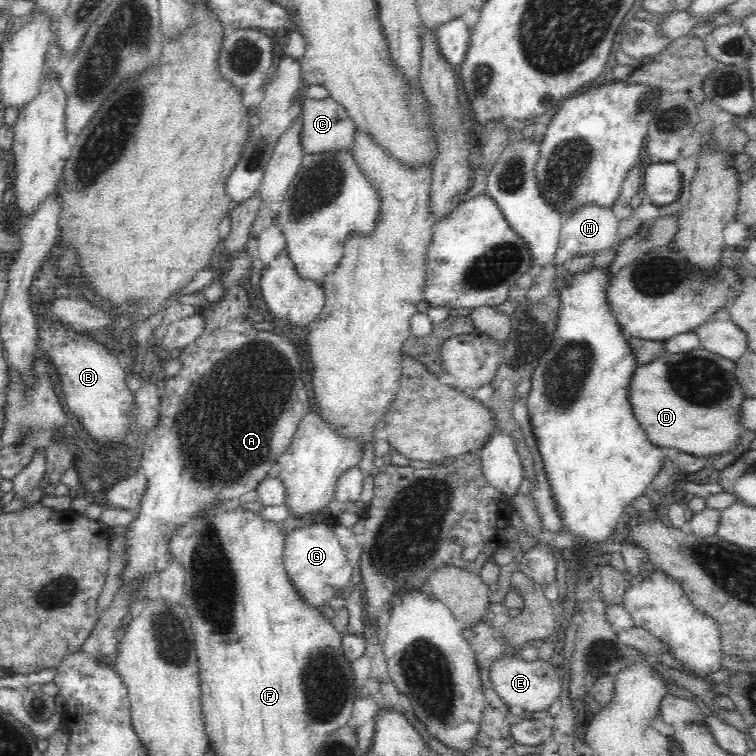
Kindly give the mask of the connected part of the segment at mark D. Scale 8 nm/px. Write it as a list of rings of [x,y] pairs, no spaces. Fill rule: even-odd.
[[[702,347],[680,354],[664,354],[652,362],[638,365],[629,378],[627,401],[650,443],[705,458],[733,448],[743,431],[738,419],[739,406],[744,400],[742,387],[734,378],[734,367],[735,361],[726,360]]]

